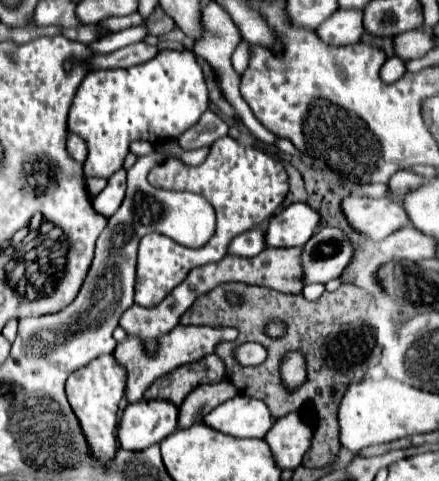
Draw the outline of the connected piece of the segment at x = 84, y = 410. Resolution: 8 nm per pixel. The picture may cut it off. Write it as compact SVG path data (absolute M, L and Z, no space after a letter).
M111 354L99 356L97 360L89 362L85 368L73 372L67 380L67 398L69 404L73 408L73 412L77 414L77 418L81 420L81 428L85 432L85 436L89 438L89 446L95 448L95 456L101 458L101 462L111 460L113 452L115 452L115 426L117 426L117 410L119 410L119 402L123 398L123 390L125 390L125 370L113 360Z

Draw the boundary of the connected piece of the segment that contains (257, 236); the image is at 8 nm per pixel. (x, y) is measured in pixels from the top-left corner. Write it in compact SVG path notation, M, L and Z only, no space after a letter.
M263 228L247 230L247 232L239 234L237 238L233 238L233 242L229 244L229 252L227 254L253 258L253 256L257 256L265 248L265 238L263 236L265 236Z

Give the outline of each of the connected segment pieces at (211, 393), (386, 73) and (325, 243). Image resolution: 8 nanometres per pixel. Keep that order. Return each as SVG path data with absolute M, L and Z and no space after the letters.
M229 380L197 386L193 392L187 394L183 404L179 406L177 428L189 428L189 426L201 422L203 416L209 414L209 410L235 398L237 394L239 394L239 390L233 388L233 384Z
M397 56L387 58L385 64L381 66L381 72L379 72L379 76L381 76L381 80L383 80L385 84L391 84L391 82L399 80L403 74L405 74L405 64L403 64L403 60L397 58Z
M321 228L303 246L301 268L305 284L327 284L341 276L353 256L347 234L337 228Z

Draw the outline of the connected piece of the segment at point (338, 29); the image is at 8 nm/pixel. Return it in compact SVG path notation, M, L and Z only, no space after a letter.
M337 10L317 28L317 36L331 46L349 46L359 42L363 34L361 10Z

